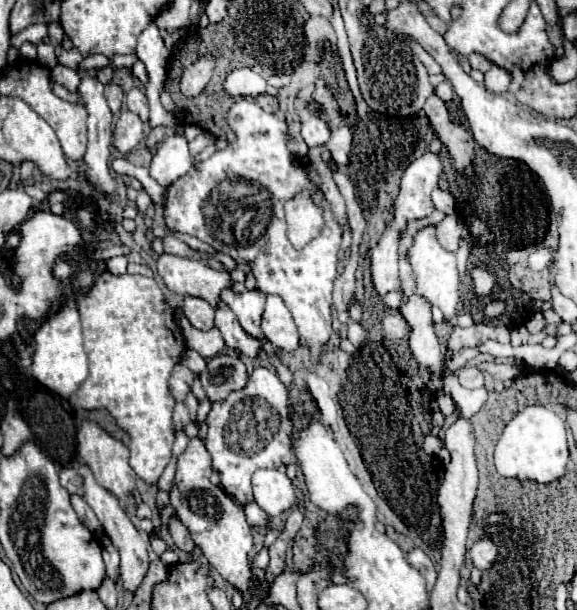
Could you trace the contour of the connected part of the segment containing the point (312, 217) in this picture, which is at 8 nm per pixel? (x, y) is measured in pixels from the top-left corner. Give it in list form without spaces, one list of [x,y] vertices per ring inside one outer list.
[[[306,192],[298,194],[286,202],[286,222],[288,222],[288,238],[296,248],[306,246],[314,234],[322,228],[322,210],[310,202]]]

